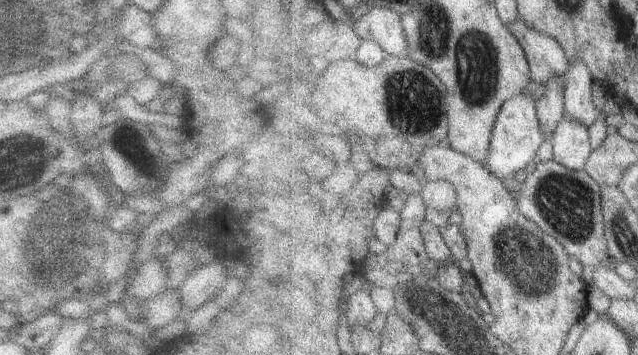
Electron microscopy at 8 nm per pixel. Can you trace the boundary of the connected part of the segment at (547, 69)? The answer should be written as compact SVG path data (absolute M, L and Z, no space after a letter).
M523 18L509 22L507 26L517 36L529 56L532 80L545 84L557 74L566 75L570 59L557 38L535 30Z

